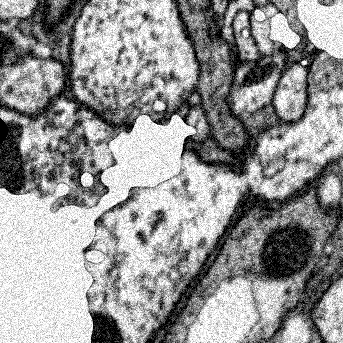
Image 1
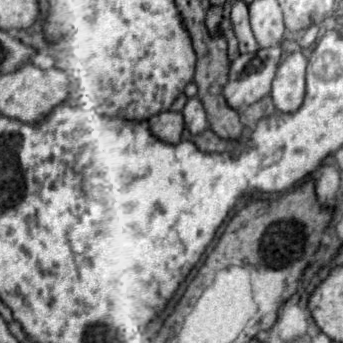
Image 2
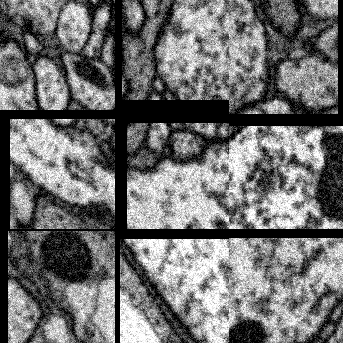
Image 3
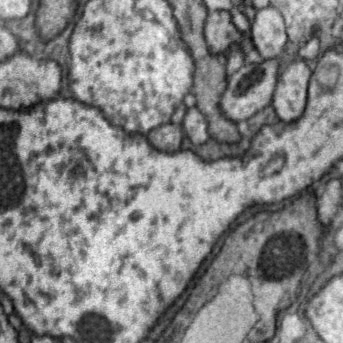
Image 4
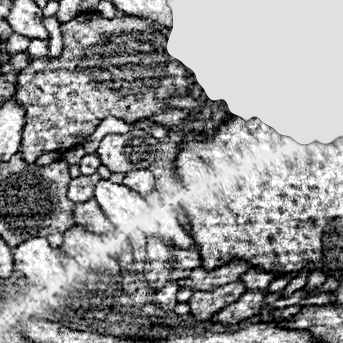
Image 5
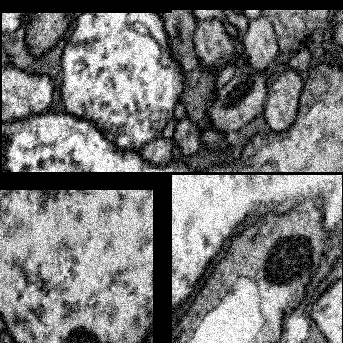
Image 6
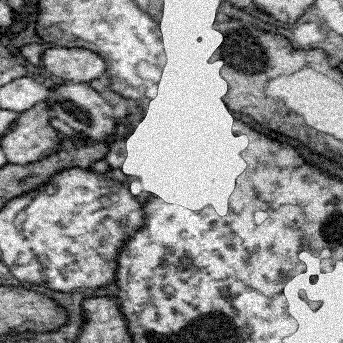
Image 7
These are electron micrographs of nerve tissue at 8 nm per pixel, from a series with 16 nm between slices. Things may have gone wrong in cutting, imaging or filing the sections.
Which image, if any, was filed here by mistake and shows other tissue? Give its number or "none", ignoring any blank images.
5

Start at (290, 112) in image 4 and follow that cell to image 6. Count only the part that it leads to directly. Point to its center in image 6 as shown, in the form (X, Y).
(282, 107)

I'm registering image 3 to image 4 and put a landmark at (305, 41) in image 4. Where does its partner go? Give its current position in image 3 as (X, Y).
(37, 36)

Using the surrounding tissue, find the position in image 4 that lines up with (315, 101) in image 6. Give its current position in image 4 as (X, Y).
(324, 91)

